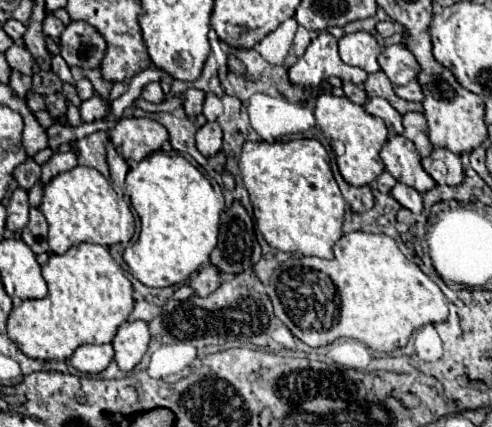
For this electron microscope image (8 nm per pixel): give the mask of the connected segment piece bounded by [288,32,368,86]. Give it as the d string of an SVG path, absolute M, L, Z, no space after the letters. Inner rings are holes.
M320 32L316 40L310 42L304 56L288 70L288 78L294 86L318 86L330 76L364 84L368 74L362 68L344 64L338 56L338 40L328 32Z

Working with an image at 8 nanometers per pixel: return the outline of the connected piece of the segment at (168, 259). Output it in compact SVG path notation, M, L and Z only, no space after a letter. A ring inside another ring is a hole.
M152 152L128 170L124 194L140 216L140 228L144 226L142 222L148 226L140 230L138 242L124 250L124 262L136 280L152 288L176 286L188 280L194 270L208 264L208 256L218 238L224 196L194 164L180 154Z

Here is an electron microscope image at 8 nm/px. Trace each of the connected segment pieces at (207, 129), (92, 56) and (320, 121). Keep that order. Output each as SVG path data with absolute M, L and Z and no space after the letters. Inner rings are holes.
M206 122L198 132L196 132L196 146L200 154L214 156L222 148L222 128L218 122Z
M72 22L60 36L60 56L74 68L98 68L106 52L104 38L86 22Z
M324 94L318 98L316 108L314 108L316 124L320 126L324 138L332 146L336 154L336 164L342 174L342 178L350 186L366 186L374 182L382 172L384 172L384 162L380 158L380 150L388 138L388 130L384 120L366 114L366 110L352 100L338 98L332 94Z

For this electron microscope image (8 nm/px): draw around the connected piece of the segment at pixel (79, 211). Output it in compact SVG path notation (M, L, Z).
M76 166L54 176L44 188L40 210L48 220L48 244L54 254L64 254L70 246L82 242L100 246L126 244L134 234L134 216L129 200L120 198L109 179L88 166Z

